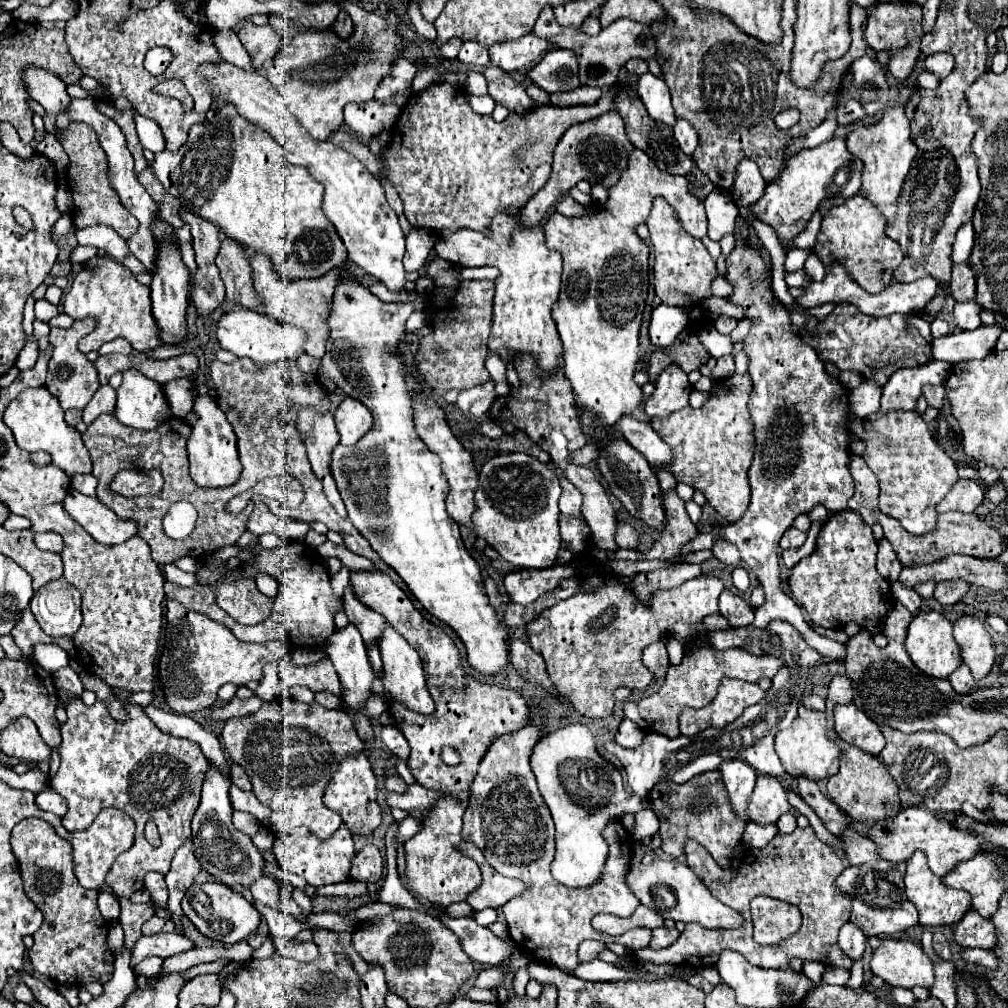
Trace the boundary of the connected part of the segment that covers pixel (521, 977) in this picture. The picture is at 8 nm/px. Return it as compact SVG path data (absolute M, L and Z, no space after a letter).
M520 967L520 969L516 971L516 975L514 975L514 989L516 989L516 995L518 995L518 997L524 995L524 989L526 989L528 979L530 979L530 975L528 975L526 967Z

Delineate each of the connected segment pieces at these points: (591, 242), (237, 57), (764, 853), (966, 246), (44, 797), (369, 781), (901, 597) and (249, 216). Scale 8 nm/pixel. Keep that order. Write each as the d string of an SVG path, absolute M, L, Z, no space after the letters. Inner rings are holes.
M634 149L628 155L628 167L620 175L618 183L608 189L606 203L590 203L588 215L582 217L564 217L560 213L552 213L544 225L546 247L558 251L564 259L564 273L562 273L562 289L560 297L552 307L552 317L558 325L560 339L564 343L564 373L566 379L572 383L572 393L576 403L582 411L590 411L596 417L604 419L608 425L618 423L622 415L632 413L642 401L642 389L634 383L634 371L638 363L638 331L642 321L642 311L646 305L648 295L648 245L636 235L636 227L646 223L654 197L664 197L676 213L676 219L682 223L684 231L692 237L702 239L708 229L704 203L698 201L688 191L686 177L670 175L660 171L652 159L644 153Z
M224 29L214 31L212 43L218 47L218 55L222 55L224 61L228 61L236 67L244 67L248 71L254 71L250 65L250 55L246 55L246 49L242 47L242 43L234 31L224 31Z
M812 827L808 829L796 829L792 835L776 835L764 849L756 849L756 861L742 863L738 873L732 869L720 869L712 855L702 849L700 843L688 841L686 843L686 863L692 871L696 871L698 879L710 889L718 901L724 905L732 907L744 917L744 923L740 929L722 930L707 929L697 923L688 923L678 941L670 945L668 949L662 951L652 951L652 949L640 949L634 951L636 957L648 959L656 965L662 963L672 963L672 965L690 965L690 967L706 967L706 965L716 965L720 951L732 949L744 955L752 965L766 967L766 969L786 969L788 961L792 957L798 957L802 961L820 961L824 965L836 965L850 969L852 961L840 951L838 947L838 931L844 923L850 921L850 911L852 903L846 895L842 895L834 887L834 879L842 873L844 869L844 859L838 857L828 845L824 845ZM758 895L766 895L778 901L786 901L790 905L796 905L802 913L802 925L800 929L790 935L786 941L776 943L776 945L758 945L752 939L752 917L750 917L750 901Z
M966 223L966 225L962 225L962 229L956 235L954 249L952 249L952 265L966 263L970 257L972 245L974 245L974 227L972 227L972 223Z
M44 789L42 793L38 793L36 795L36 805L38 805L38 809L50 811L50 813L54 813L58 817L64 817L64 813L68 811L66 801L60 795L56 795L52 789Z
M360 753L356 757L348 757L340 763L338 771L334 773L332 781L326 787L324 793L324 805L332 811L336 811L342 817L342 823L354 833L354 835L370 835L380 823L382 823L382 813L376 803L376 775L372 771L370 759Z
M896 581L896 583L892 583L892 595L894 595L896 601L900 601L902 605L906 605L908 611L912 611L914 615L918 613L918 607L920 607L922 599L920 599L920 595L918 595L914 589L902 587L902 585Z
M226 105L210 117L212 119L190 129L188 141L178 153L166 155L166 151L162 151L154 155L150 169L164 189L180 199L184 209L218 225L224 237L234 239L244 249L268 255L282 279L318 279L328 271L342 267L346 261L346 247L334 225L330 225L322 213L322 183L318 183L304 167L288 163L284 159L282 145L276 143L266 131L240 117L232 105Z

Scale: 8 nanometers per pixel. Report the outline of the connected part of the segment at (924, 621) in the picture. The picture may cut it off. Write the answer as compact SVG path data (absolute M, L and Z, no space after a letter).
M938 611L920 613L910 621L906 639L904 639L904 649L920 671L924 671L930 677L938 677L938 679L946 679L962 663L960 649L952 637L952 623Z

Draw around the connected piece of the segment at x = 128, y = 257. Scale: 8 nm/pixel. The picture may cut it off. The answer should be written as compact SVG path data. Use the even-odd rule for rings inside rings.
M94 225L94 227L88 227L88 229L80 229L80 231L76 231L76 239L78 239L80 245L94 245L94 247L106 251L116 261L126 265L132 273L146 273L142 263L138 263L134 259L134 255L128 251L126 241L112 227Z

